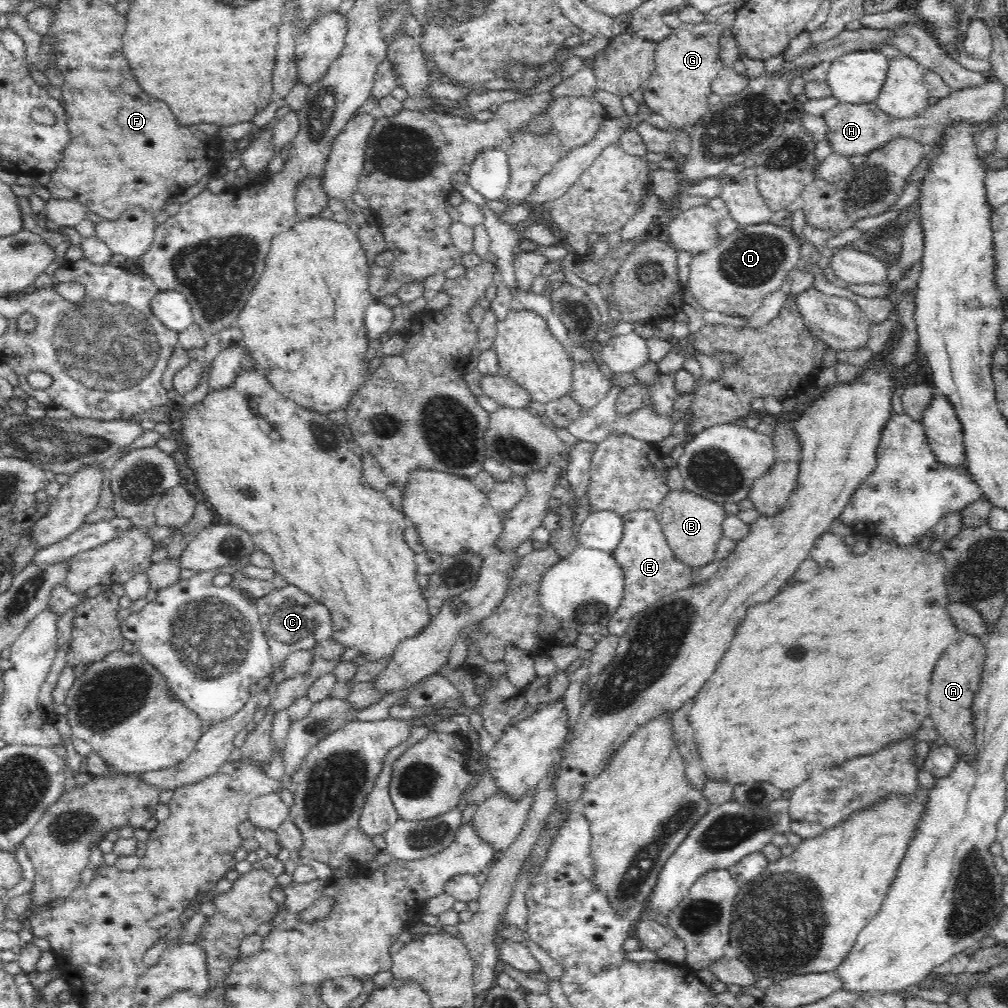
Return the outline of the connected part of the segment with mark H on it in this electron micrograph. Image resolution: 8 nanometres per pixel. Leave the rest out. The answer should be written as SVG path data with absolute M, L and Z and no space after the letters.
M986 81L984 84L952 90L951 93L940 99L937 105L928 105L916 116L892 116L884 112L876 101L862 104L838 103L822 114L822 119L828 125L826 141L832 147L832 152L845 157L870 154L877 148L884 146L890 140L900 136L915 138L926 147L931 146L933 140L945 125L953 121L970 120L980 124L988 124L995 118L995 114L1005 102L1005 86L997 82Z

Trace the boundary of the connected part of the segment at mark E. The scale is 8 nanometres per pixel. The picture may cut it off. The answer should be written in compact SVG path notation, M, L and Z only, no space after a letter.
M653 510L636 511L624 515L623 537L612 558L624 571L624 594L616 612L611 616L604 632L621 637L629 627L632 617L651 604L657 603L664 596L692 587L692 574L699 565L687 564L674 555L668 544L662 526Z

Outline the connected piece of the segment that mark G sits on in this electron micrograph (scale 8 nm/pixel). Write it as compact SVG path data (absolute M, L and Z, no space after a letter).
M704 20L694 23L683 22L672 28L664 40L656 43L652 74L642 82L645 104L652 113L660 114L668 120L671 131L687 130L698 122L708 110L708 95L711 84L722 70L719 55L720 39L724 26Z

